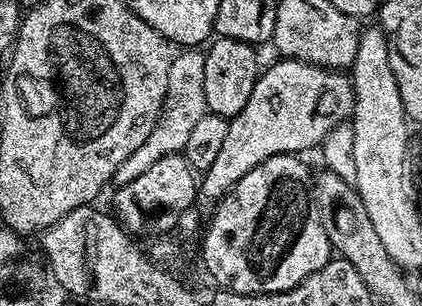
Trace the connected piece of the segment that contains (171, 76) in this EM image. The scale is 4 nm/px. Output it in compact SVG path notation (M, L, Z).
M197 47L182 48L174 56L171 67L167 71L165 102L161 105L161 114L157 117L155 127L151 127L151 135L147 135L147 139L143 139L143 143L135 147L135 151L131 151L127 159L123 159L123 163L119 163L112 180L114 186L120 187L131 183L131 179L139 179L139 175L143 175L147 167L159 163L159 159L184 150L192 129L197 126L199 119L203 119L207 111L207 98L203 96L204 62L205 54Z

